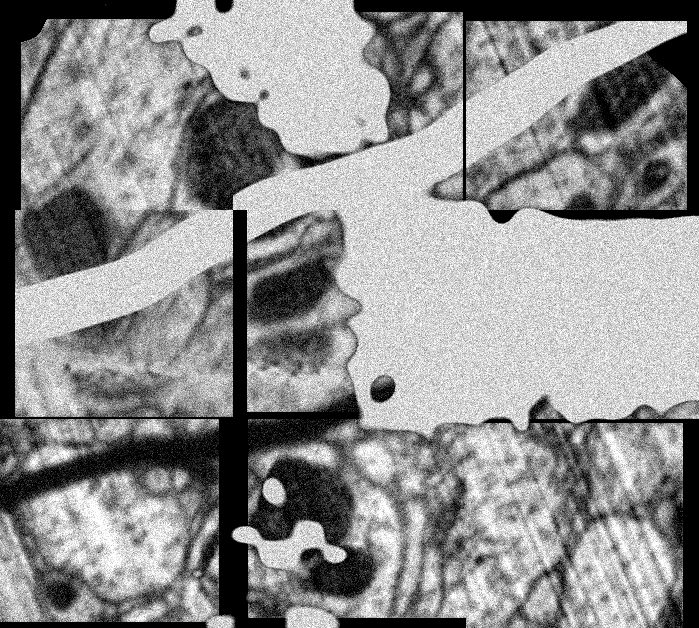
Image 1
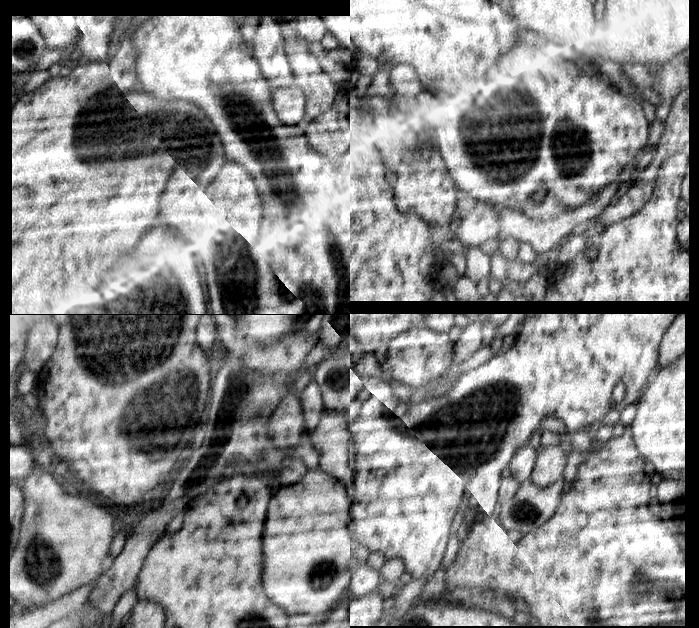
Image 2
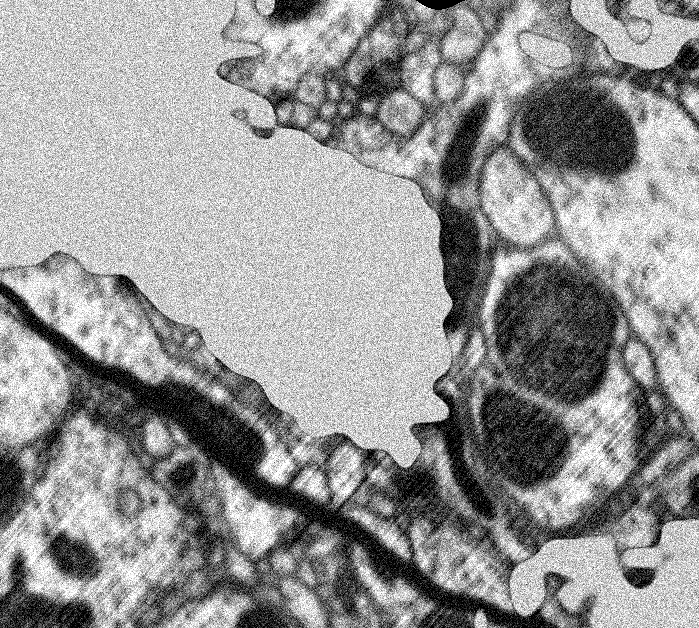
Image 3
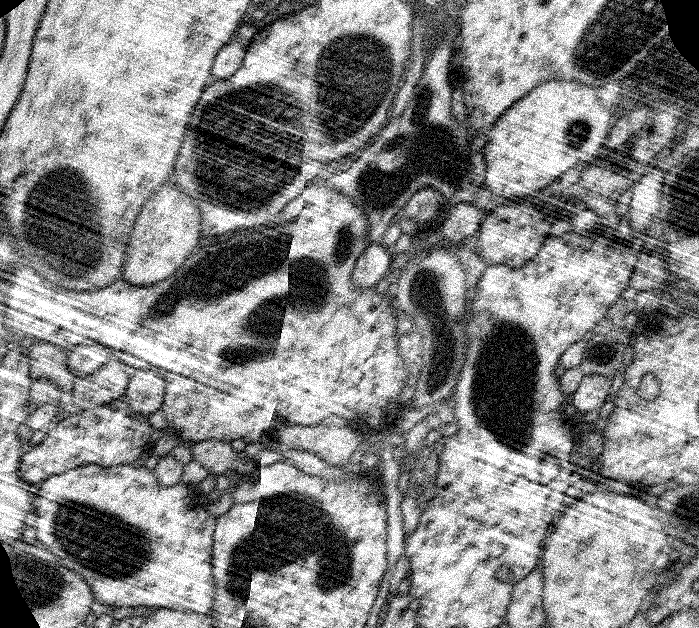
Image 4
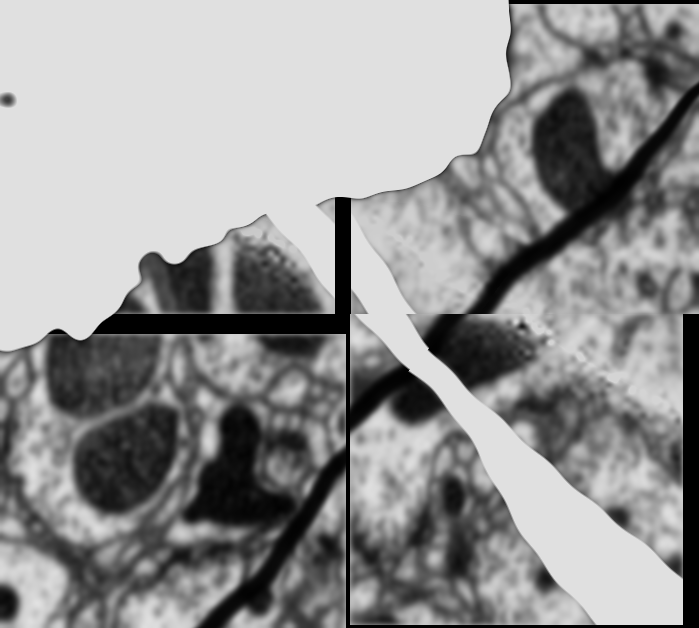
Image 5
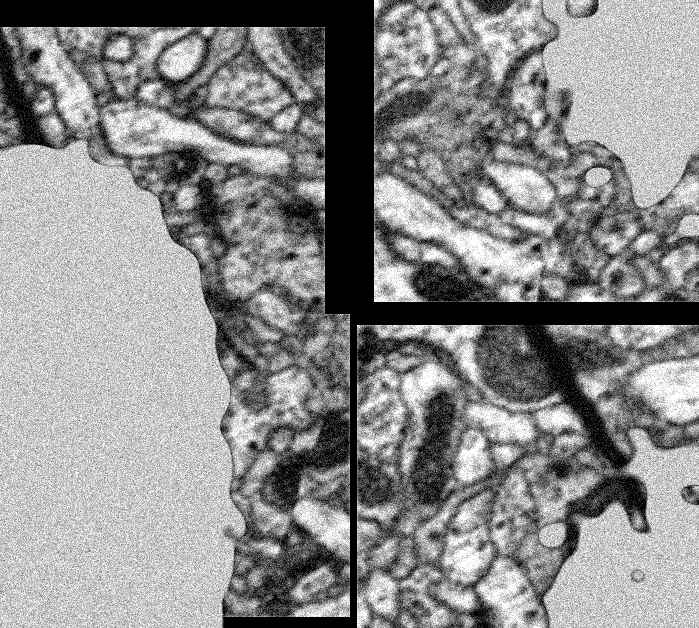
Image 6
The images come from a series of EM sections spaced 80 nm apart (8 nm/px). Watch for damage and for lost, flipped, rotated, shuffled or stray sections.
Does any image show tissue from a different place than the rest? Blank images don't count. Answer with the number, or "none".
6

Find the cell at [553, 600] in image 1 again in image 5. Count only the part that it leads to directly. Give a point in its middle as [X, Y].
[698, 284]

